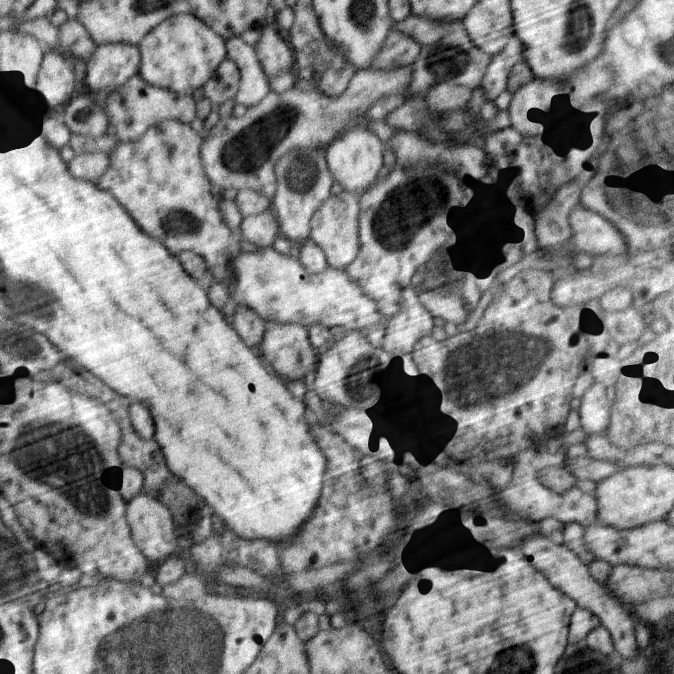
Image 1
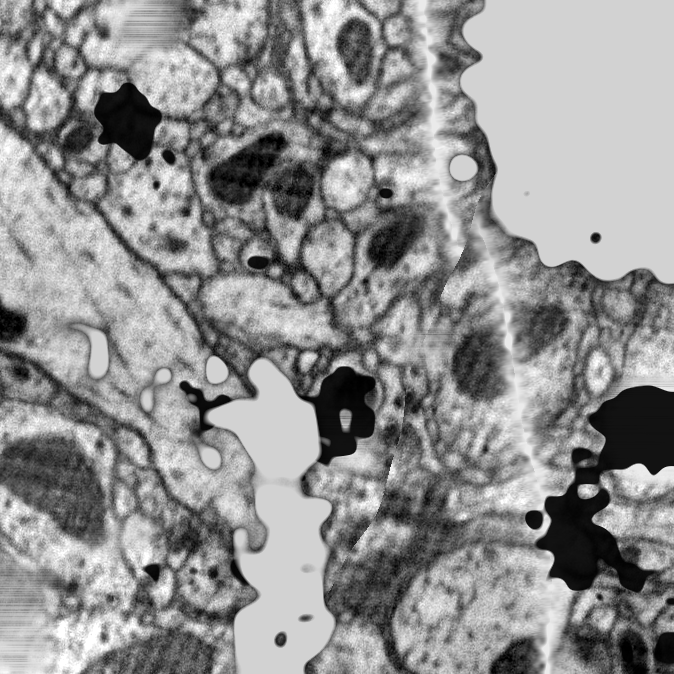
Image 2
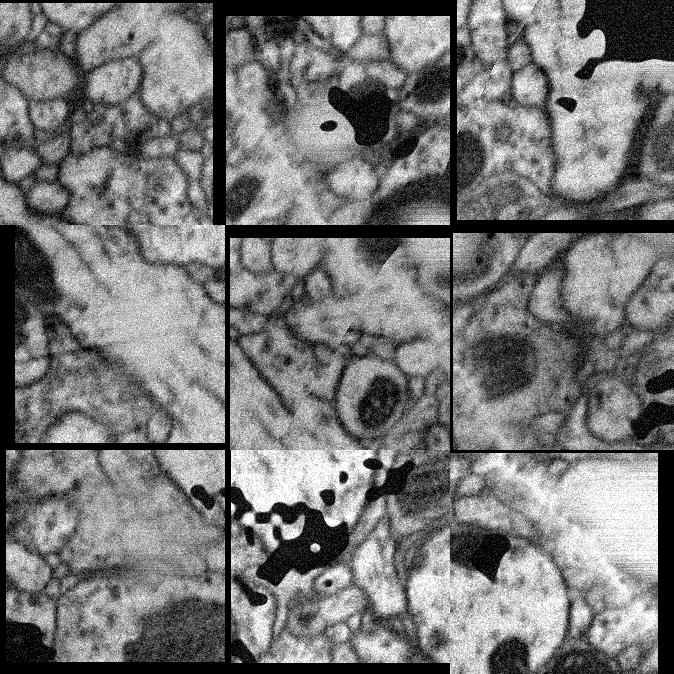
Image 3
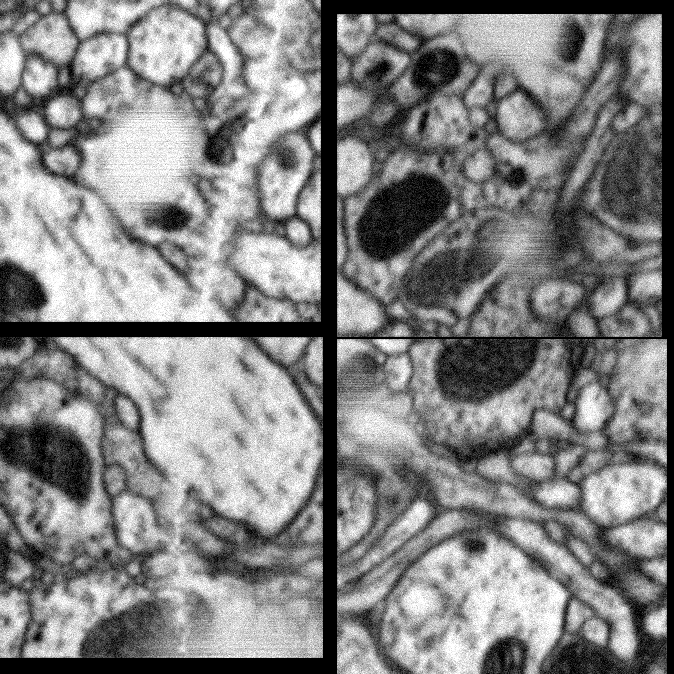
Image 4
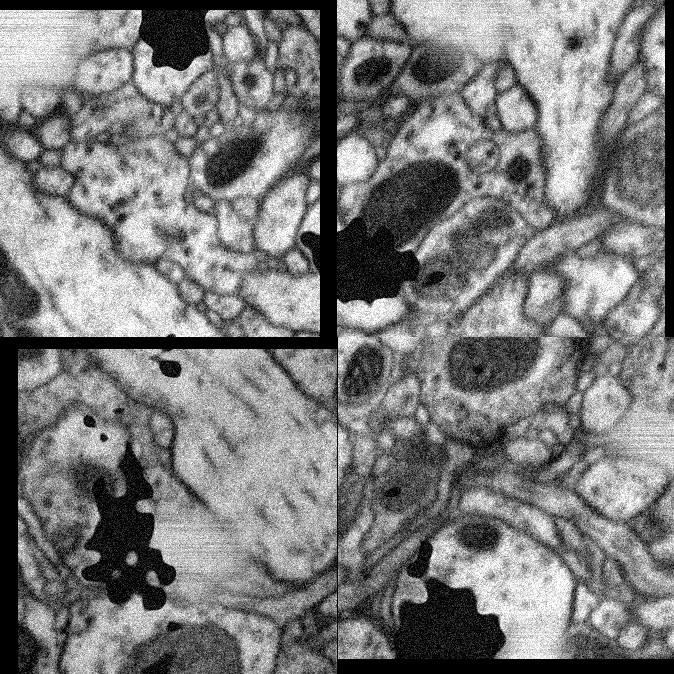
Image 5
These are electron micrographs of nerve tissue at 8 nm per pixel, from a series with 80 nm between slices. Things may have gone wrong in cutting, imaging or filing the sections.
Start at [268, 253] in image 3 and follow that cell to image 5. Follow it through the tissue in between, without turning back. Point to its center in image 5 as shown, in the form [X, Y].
[238, 233]

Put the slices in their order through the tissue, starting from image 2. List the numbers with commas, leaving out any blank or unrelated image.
2, 1, 4, 5, 3

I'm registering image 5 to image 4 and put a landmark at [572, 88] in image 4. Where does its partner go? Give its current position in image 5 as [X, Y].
[574, 81]

